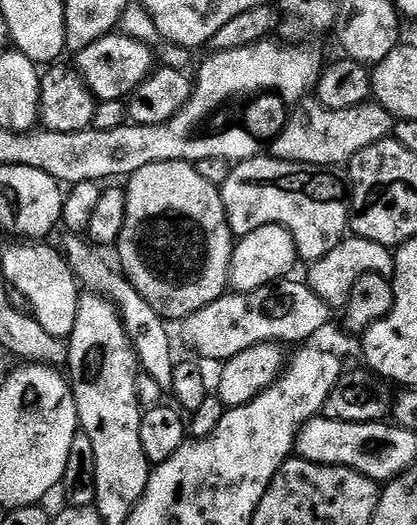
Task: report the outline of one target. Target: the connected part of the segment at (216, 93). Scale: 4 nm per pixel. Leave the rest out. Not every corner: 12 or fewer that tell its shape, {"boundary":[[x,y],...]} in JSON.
{"boundary":[[273,40],[213,53],[190,94],[204,116],[238,92],[303,99],[322,62]]}

